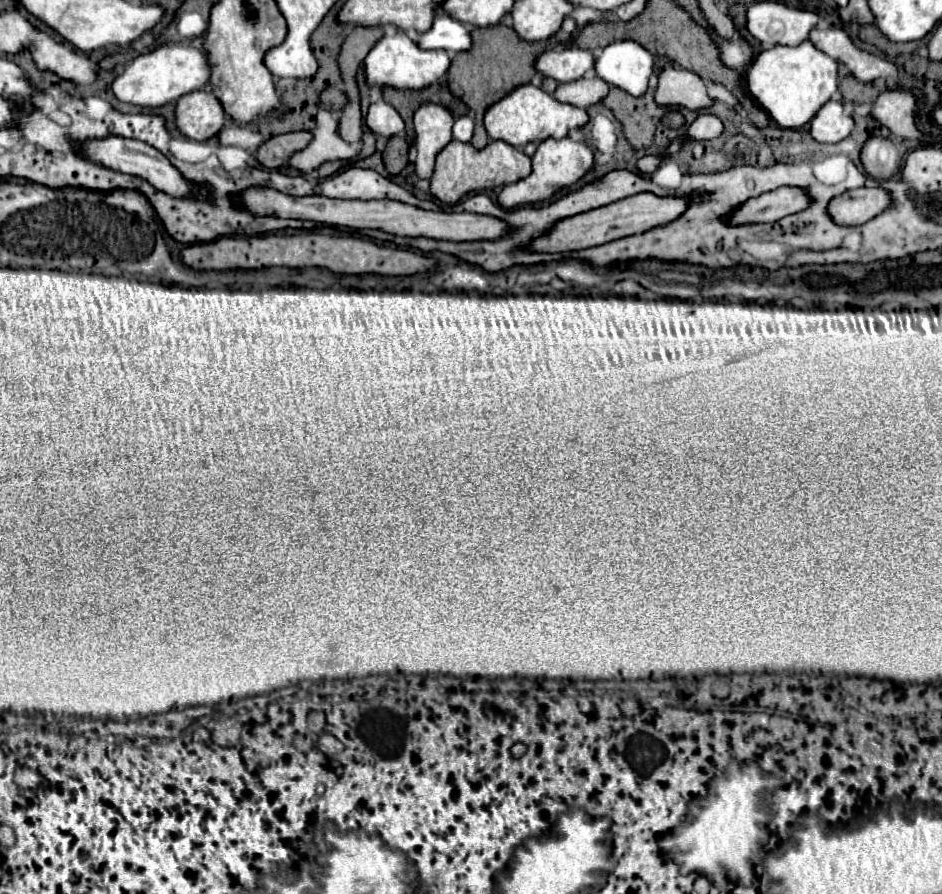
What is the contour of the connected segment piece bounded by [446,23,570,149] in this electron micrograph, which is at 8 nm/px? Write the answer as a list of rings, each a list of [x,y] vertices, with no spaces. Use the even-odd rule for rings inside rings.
[[[494,25],[494,27],[476,27],[472,31],[472,47],[468,51],[458,53],[448,69],[448,87],[452,91],[452,95],[460,97],[470,109],[474,109],[476,113],[476,125],[474,125],[474,137],[472,137],[472,145],[476,149],[486,147],[488,143],[488,135],[482,133],[482,115],[484,111],[494,105],[496,101],[500,101],[504,95],[508,95],[514,87],[530,83],[530,79],[534,77],[536,69],[534,69],[534,61],[536,57],[548,47],[548,45],[556,45],[556,43],[564,43],[568,41],[570,33],[566,33],[568,27],[562,27],[552,39],[548,41],[540,41],[540,43],[526,43],[520,41],[518,35],[514,33],[514,29],[510,25]]]

